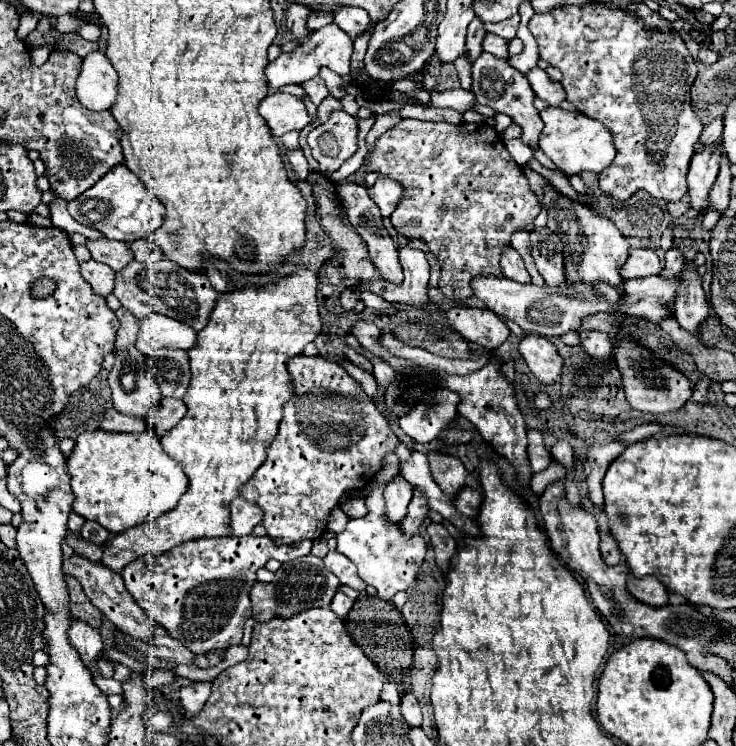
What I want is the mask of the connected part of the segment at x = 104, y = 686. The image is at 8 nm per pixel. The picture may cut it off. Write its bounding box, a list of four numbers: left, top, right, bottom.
[95,678,123,696]

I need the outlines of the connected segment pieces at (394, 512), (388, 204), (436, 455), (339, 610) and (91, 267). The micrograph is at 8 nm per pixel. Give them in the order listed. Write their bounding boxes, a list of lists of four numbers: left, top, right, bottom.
[[385,474,413,524],[369,178,403,218],[427,452,467,500],[331,592,353,618],[81,262,115,296]]

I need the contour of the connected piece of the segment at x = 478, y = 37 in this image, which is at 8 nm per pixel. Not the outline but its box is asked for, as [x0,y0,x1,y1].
[467,18,485,62]

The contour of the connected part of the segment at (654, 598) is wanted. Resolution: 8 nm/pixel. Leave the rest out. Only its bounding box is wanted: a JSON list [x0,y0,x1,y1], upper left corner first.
[627,576,667,606]

